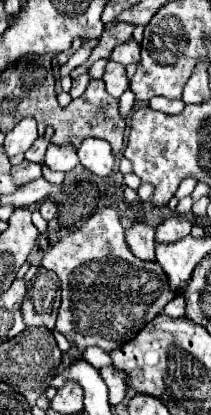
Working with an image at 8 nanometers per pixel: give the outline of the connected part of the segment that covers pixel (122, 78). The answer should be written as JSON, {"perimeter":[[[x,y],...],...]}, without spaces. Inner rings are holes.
{"perimeter":[[[108,62],[106,66],[106,74],[102,76],[102,80],[106,82],[106,90],[110,96],[120,98],[124,94],[124,90],[128,90],[128,78],[126,78],[126,68],[122,64],[116,62]]]}

